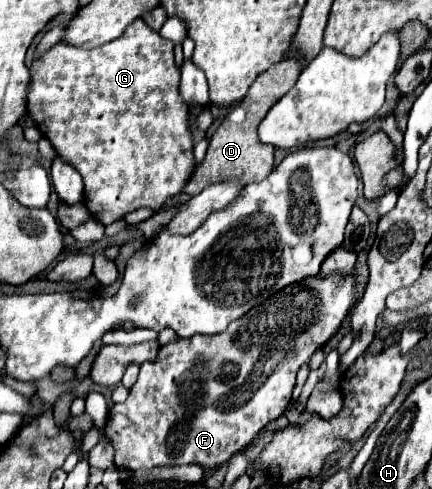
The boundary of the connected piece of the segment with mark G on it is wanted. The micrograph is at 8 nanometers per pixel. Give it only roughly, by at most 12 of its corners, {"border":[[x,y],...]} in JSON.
{"border":[[142,18],[30,66],[28,116],[104,226],[194,172],[174,52]]}

